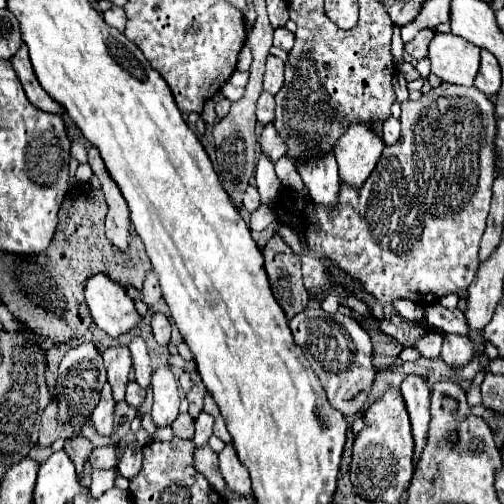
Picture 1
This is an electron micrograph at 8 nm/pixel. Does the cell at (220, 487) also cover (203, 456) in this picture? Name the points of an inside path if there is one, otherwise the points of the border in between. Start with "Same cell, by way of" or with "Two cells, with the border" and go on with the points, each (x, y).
Same cell, by way of (211, 472)

